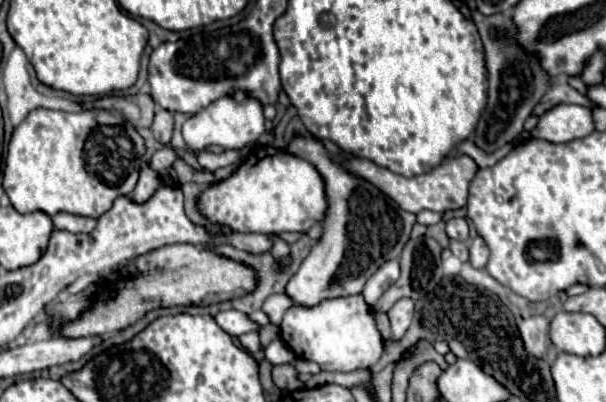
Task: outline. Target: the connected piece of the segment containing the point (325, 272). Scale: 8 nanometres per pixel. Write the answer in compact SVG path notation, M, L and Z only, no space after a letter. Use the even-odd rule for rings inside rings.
M294 138L288 144L288 152L312 162L326 182L328 214L324 218L324 234L318 244L304 258L300 268L286 284L286 296L292 304L312 308L320 300L360 294L366 280L388 260L396 260L410 238L410 230L416 224L416 214L404 212L394 200L386 198L378 188L362 178L348 174L326 154L324 146L314 138Z

